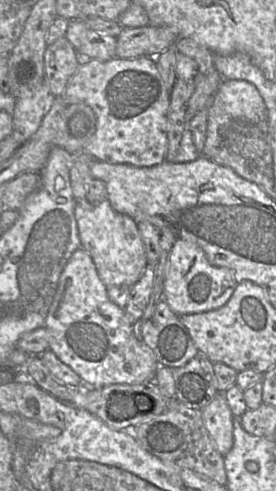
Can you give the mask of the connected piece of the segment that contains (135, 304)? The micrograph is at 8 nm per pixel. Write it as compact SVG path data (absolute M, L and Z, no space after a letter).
M148 263L142 277L130 288L130 299L124 308L133 334L140 340L142 340L141 327L144 323L142 316L153 292L154 277L154 267Z

